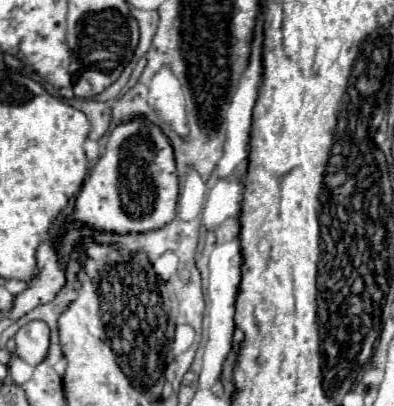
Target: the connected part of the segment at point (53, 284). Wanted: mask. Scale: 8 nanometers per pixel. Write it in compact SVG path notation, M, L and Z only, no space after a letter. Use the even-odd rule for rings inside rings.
M44 240L36 252L36 274L28 282L28 288L14 298L8 318L18 320L36 306L48 304L50 300L54 300L64 282L64 272L58 264L58 254L54 252L52 240Z

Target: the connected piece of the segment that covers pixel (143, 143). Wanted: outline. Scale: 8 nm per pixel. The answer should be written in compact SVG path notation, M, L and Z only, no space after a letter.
M144 118L116 126L108 136L104 156L90 172L76 200L72 218L100 232L148 232L176 216L178 174L174 154L162 130Z

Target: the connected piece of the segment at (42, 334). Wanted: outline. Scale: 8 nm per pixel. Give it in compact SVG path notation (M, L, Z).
M32 320L32 322L24 324L16 332L14 338L16 338L16 354L22 360L26 360L32 366L36 366L44 360L44 356L48 352L48 342L50 342L50 330L44 322Z

